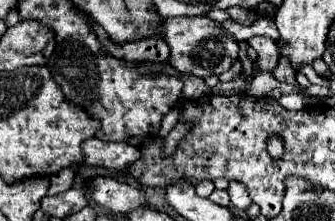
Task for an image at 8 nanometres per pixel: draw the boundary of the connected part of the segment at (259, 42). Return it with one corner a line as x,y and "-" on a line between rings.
251,36
247,42
257,50
257,54
259,54
257,62
259,62
261,70
273,70
277,66
279,48
269,36

